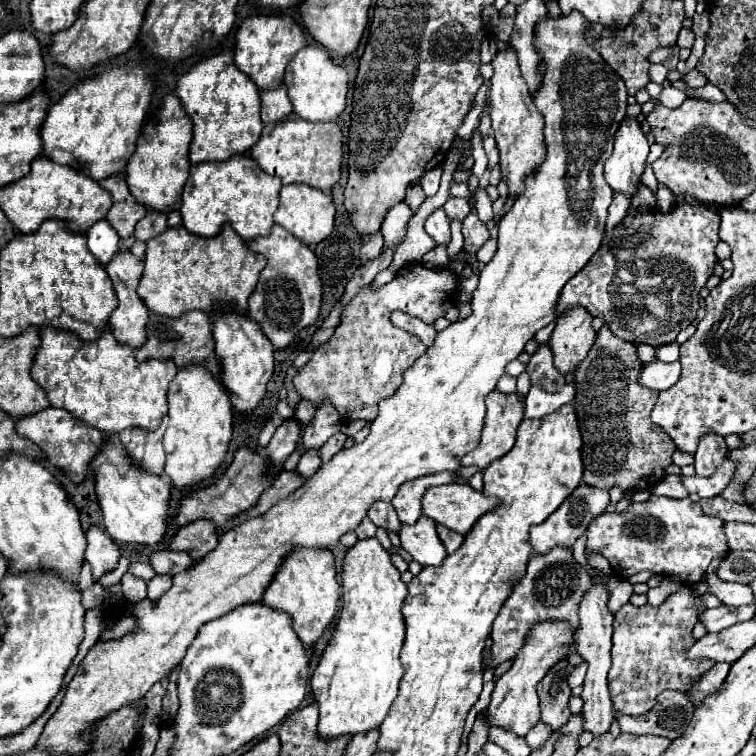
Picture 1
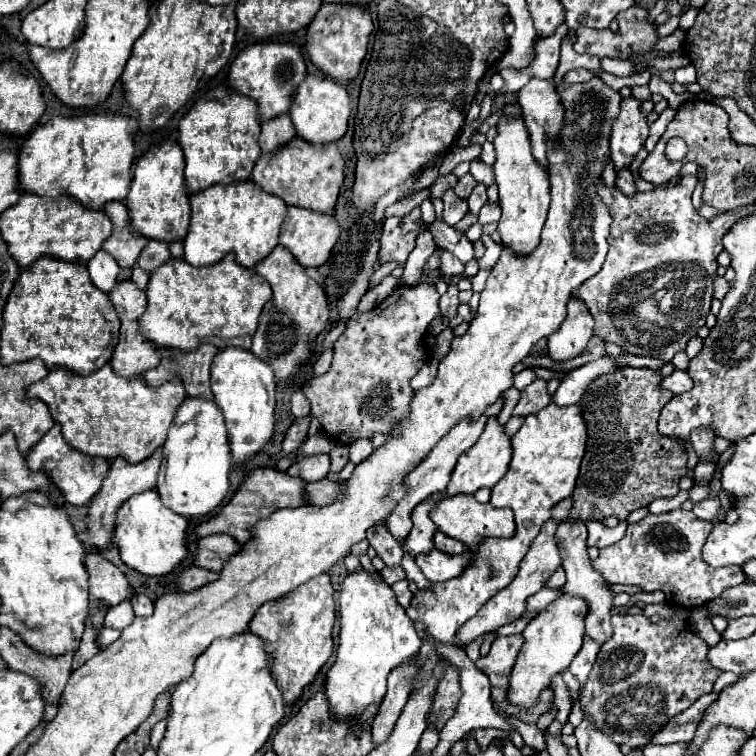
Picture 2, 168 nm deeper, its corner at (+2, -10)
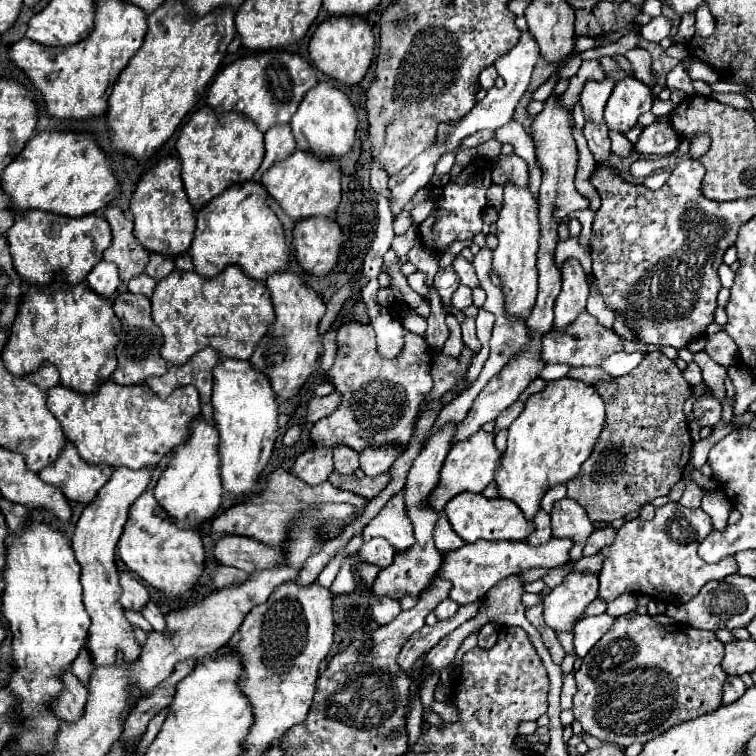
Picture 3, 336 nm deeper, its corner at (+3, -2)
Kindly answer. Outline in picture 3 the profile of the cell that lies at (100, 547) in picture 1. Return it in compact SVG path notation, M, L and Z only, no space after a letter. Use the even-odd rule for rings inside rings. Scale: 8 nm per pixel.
M120 573L120 585L122 585L122 597L120 597L122 607L142 611L150 599L146 587L140 581L136 581L130 573Z

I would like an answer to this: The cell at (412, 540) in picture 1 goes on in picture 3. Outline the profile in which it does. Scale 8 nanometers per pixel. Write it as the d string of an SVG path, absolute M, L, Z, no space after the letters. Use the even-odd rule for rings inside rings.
M552 537L548 543L538 545L538 547L528 545L526 541L468 543L464 547L460 547L458 551L450 551L444 555L444 561L442 561L438 575L442 579L452 581L452 597L450 599L460 603L460 605L468 605L468 603L474 603L476 599L484 597L500 579L506 579L510 575L518 575L518 573L532 569L532 567L552 569L552 567L560 567L564 563L568 563L570 549L572 549L572 541L558 539L558 537Z

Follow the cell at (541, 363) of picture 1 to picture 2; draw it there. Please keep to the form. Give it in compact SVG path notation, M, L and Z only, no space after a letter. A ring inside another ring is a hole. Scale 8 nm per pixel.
M535 379L531 385L525 387L525 391L521 391L521 399L513 409L513 415L527 417L529 413L539 413L549 403L551 403L551 395L547 393L547 381Z

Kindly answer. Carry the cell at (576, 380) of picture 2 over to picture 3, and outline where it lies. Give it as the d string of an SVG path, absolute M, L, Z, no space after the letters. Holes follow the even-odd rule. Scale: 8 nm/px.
M620 351L616 355L610 355L600 367L606 369L608 373L612 373L614 377L620 377L620 375L628 375L634 367L638 367L642 363L642 359L648 355L648 351L634 351L634 353L626 353L626 351Z

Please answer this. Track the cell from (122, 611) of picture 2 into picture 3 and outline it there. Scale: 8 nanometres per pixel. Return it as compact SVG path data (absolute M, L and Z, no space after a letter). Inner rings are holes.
M125 610L125 617L132 625L141 628L146 634L149 634L153 631L153 627L146 619L144 619L140 612Z

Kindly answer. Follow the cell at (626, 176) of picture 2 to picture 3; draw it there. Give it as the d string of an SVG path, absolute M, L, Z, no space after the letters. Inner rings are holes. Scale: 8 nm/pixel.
M610 131L610 141L612 141L612 151L620 157L628 157L630 155L630 149L632 149L632 143L624 137L624 133L620 131Z

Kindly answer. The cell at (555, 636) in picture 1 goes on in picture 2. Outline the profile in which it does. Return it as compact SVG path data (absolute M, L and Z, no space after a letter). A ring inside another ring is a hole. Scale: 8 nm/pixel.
M563 593L561 599L551 603L541 615L529 621L529 625L523 631L523 639L525 639L523 647L511 671L509 697L507 697L511 705L531 711L537 705L541 691L549 687L551 679L563 673L565 669L569 669L573 657L583 645L583 633L585 633L583 619L585 619L585 601Z

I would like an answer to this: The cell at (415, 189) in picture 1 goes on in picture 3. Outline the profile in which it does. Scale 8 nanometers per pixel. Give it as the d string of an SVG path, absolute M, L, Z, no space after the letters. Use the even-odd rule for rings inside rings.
M374 161L372 169L370 169L370 185L378 195L388 195L388 173Z

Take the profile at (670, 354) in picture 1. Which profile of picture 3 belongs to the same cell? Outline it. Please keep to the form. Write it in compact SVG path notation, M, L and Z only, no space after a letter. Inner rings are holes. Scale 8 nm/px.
M700 351L698 355L696 355L696 359L694 359L700 367L702 367L702 375L704 375L704 383L708 385L708 389L710 389L710 393L712 393L712 397L716 397L720 403L724 403L724 401L730 401L732 405L734 405L734 397L732 399L728 399L726 397L726 389L724 389L724 379L726 379L726 369L722 367L722 365L718 365L718 363L714 363L704 351Z

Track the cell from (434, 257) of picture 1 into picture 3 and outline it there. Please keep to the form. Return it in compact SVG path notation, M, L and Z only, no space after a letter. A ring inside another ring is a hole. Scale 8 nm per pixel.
M434 286L429 289L429 293L431 313L427 318L428 326L424 338L431 349L440 350L448 339L450 331L445 323L446 313L443 310L440 295Z

